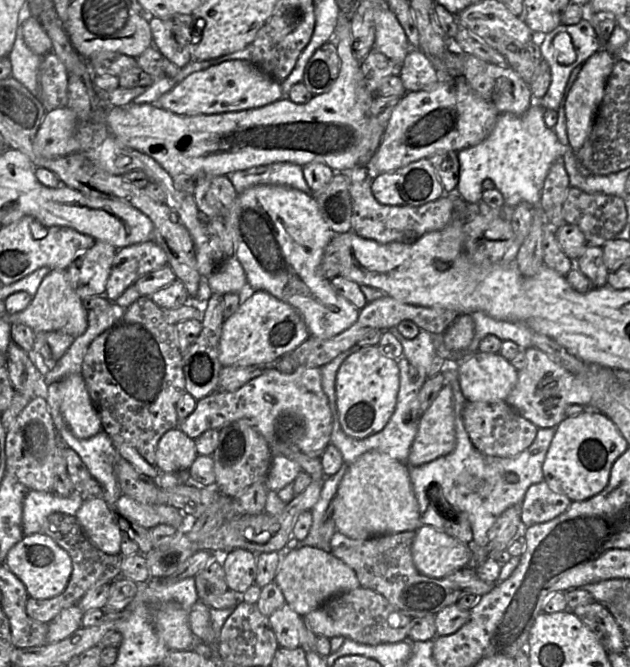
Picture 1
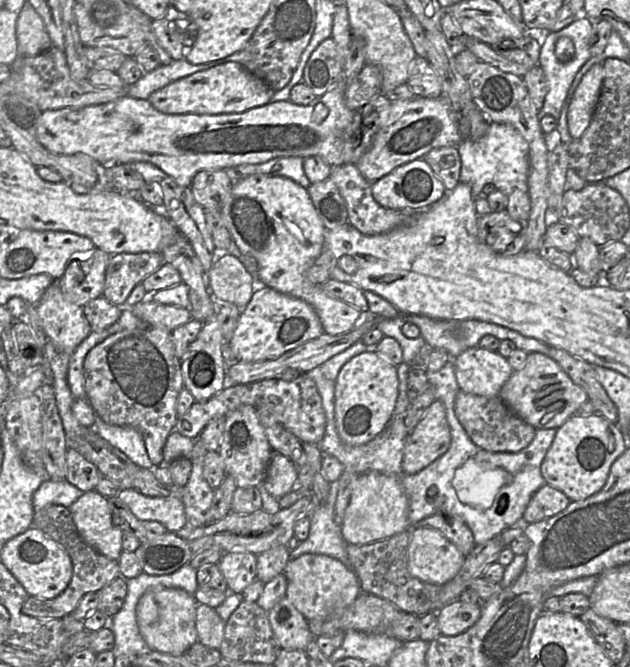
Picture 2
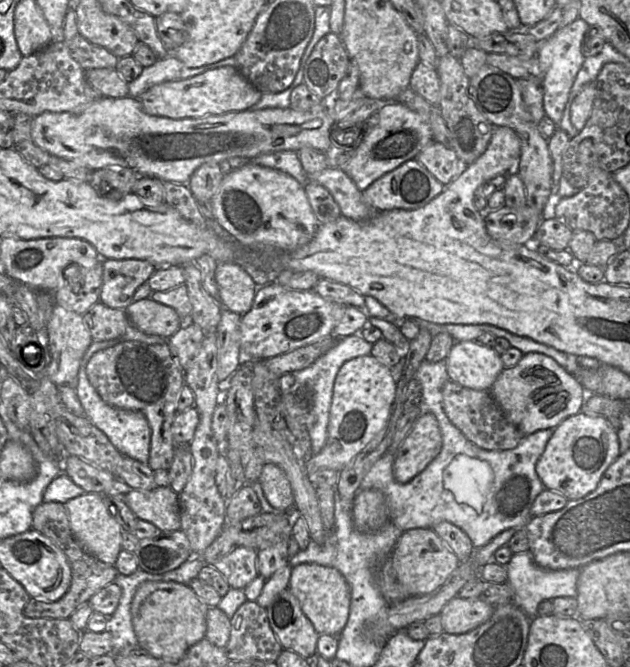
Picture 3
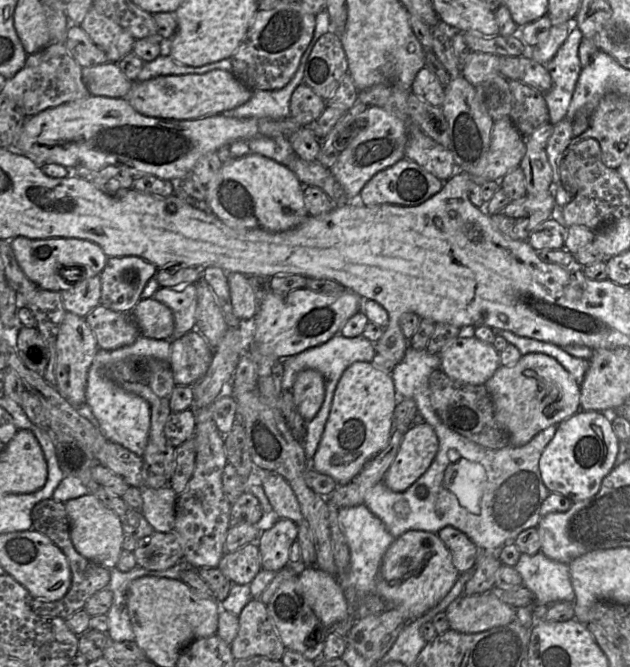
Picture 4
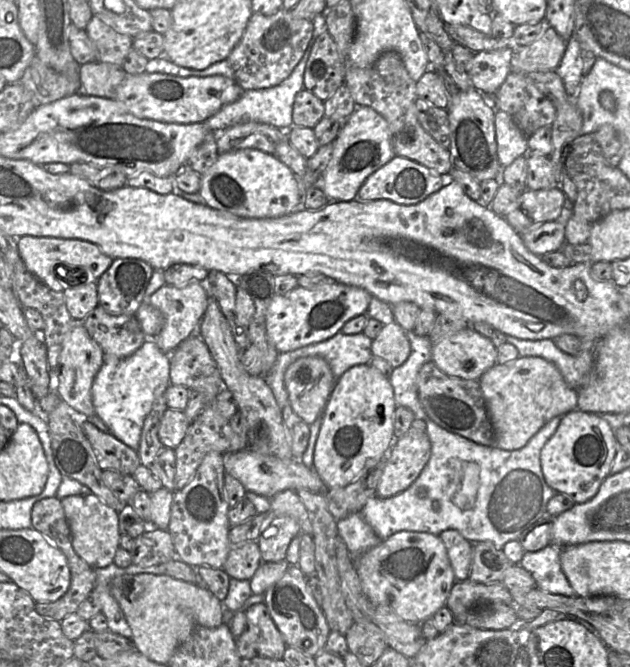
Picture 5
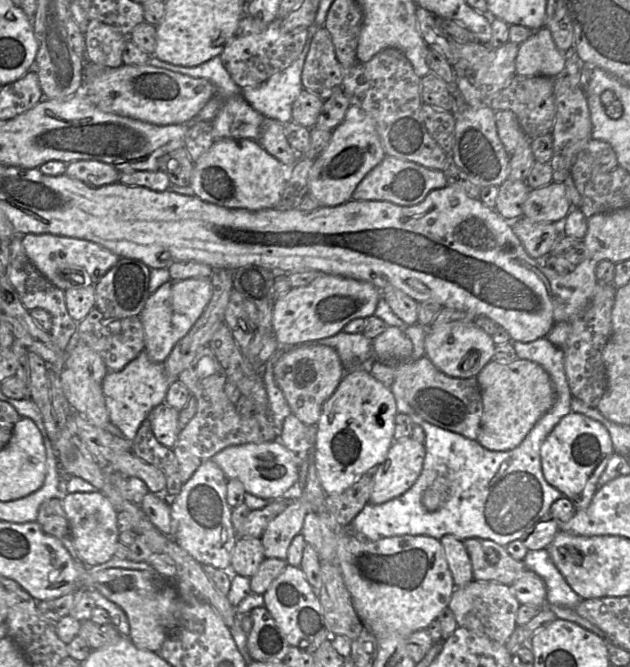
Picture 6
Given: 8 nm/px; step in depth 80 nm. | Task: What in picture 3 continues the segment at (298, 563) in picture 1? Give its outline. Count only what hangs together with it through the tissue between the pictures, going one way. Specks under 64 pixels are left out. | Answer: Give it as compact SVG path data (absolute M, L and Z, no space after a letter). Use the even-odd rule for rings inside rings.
M315 563L296 565L292 567L288 588L319 635L341 633L349 617L351 593L346 579L336 568Z

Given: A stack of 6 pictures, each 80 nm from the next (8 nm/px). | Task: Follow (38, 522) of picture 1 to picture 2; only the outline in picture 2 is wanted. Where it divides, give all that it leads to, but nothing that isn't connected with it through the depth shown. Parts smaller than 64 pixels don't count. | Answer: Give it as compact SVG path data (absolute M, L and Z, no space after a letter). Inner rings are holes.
M48 479L33 494L34 512L37 513L49 505L69 508L84 493L67 480Z

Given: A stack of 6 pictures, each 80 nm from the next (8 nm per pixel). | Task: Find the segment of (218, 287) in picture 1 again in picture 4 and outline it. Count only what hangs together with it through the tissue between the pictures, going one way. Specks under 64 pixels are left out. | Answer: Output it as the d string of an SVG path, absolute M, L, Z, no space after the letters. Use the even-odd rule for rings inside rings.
M227 272L229 292L234 314L240 320L254 317L258 304L247 276L239 272Z

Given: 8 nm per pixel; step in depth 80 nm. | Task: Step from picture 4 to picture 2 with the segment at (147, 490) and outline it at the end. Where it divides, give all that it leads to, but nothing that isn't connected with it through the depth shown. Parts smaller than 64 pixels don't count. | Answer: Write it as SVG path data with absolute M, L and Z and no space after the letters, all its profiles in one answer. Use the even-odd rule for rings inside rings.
M125 489L117 497L137 519L160 522L168 532L178 531L187 524L184 505L175 496L150 497L135 489Z

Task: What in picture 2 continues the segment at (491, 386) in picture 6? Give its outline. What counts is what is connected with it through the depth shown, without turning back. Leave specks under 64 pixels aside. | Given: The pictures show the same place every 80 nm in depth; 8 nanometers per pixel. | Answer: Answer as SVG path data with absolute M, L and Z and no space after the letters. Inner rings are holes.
M531 352L522 368L515 370L502 386L498 396L521 419L537 429L558 429L587 401L587 394L574 384L549 356Z

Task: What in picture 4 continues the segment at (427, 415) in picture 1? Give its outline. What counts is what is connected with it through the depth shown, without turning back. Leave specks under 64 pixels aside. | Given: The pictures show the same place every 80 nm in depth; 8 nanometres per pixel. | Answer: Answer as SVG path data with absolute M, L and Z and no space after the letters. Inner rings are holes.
M426 422L411 425L404 433L383 482L392 491L407 490L429 468L438 448L438 437L431 425Z

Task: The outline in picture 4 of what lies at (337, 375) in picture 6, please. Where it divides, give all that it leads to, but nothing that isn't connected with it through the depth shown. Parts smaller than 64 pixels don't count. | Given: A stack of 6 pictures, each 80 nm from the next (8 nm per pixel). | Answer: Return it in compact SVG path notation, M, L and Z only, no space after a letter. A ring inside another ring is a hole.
M314 369L300 371L291 391L299 414L307 422L312 420L325 398L325 380L322 374Z

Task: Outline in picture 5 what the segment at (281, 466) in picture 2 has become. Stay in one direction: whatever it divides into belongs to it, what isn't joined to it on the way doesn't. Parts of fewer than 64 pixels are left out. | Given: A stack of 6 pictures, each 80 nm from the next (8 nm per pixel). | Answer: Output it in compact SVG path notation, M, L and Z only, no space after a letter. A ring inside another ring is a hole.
M283 490L270 498L271 512L274 516L290 516L300 525L301 533L312 536L313 527L308 512L294 490Z

